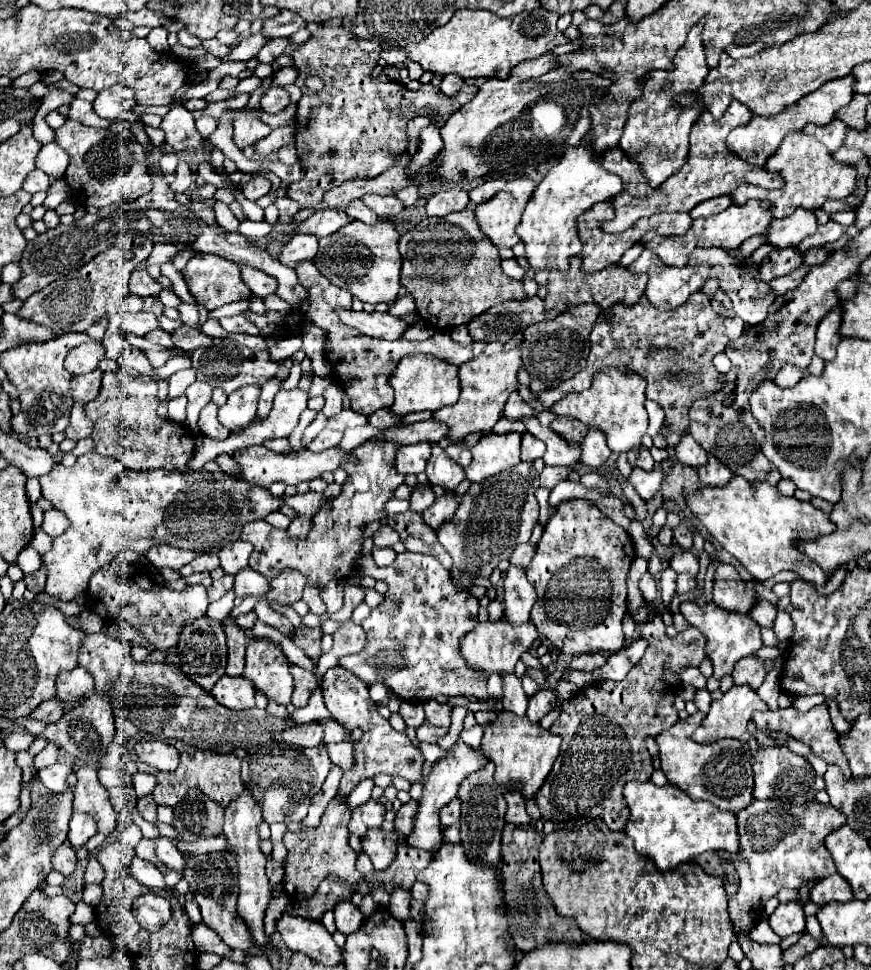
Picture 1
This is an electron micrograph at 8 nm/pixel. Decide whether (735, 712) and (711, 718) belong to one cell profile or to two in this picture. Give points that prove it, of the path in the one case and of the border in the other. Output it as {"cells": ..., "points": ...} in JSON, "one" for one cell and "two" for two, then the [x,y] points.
{"cells":"one","points":[[723,714]]}

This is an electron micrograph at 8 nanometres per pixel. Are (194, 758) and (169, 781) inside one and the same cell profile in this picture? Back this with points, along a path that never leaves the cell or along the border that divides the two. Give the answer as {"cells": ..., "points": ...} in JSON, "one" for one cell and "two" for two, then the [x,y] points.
{"cells":"one","points":[[181,770]]}

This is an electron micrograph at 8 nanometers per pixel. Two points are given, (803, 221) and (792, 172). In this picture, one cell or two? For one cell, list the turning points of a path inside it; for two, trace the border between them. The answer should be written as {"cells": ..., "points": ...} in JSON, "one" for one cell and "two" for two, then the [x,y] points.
{"cells":"two","points":[[774,219],[786,218],[787,216],[790,216],[798,207],[804,208],[808,211],[814,211]]}

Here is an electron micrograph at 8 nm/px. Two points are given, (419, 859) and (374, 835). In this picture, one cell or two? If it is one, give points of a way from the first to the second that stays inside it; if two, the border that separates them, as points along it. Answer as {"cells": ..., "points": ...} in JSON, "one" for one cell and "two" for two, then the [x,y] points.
{"cells":"two","points":[[374,869],[378,871],[383,871],[389,868],[391,862],[395,859],[396,849],[398,848],[398,845],[402,842],[403,838]]}

